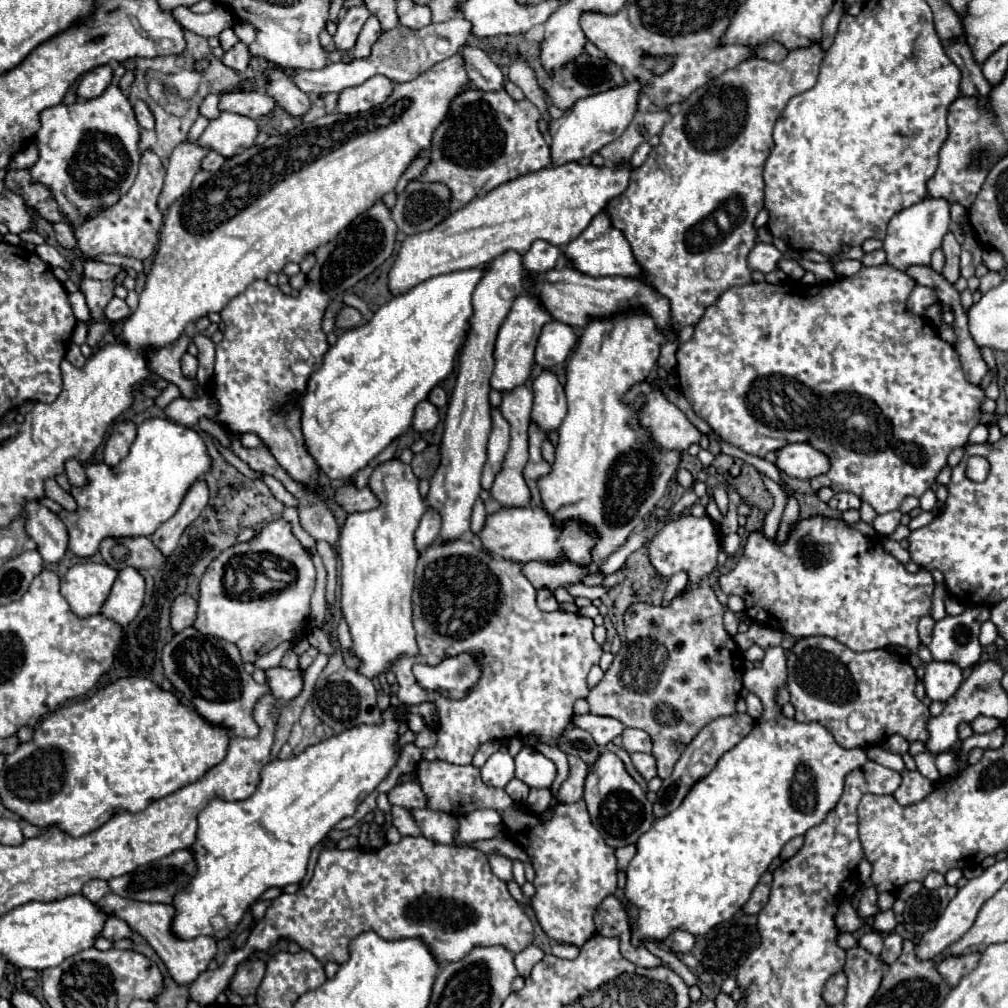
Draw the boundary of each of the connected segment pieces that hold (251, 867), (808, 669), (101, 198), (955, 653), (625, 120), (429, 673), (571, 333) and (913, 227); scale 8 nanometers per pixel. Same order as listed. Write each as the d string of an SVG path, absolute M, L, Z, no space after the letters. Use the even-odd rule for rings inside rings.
M395 708L383 712L383 724L365 726L345 730L329 740L323 740L315 746L309 746L299 756L289 760L273 758L261 772L261 782L255 794L241 802L227 802L223 798L215 798L209 806L199 814L199 830L197 840L189 848L195 858L197 872L191 878L189 886L175 892L171 906L175 908L175 916L171 920L171 934L181 940L191 940L195 936L211 936L215 940L227 938L235 932L239 920L245 910L255 904L255 900L267 888L283 888L287 884L299 884L307 870L307 860L311 850L327 836L327 832L343 818L353 816L355 808L371 794L379 782L387 778L391 768L399 758L397 744L397 720ZM223 914L227 918L227 930L215 932L211 928L211 918Z
M799 638L787 656L787 688L797 722L823 724L843 748L869 748L891 734L925 742L929 708L915 696L917 676L907 658L889 650L853 652L833 638Z
M111 84L99 98L71 106L59 104L41 112L41 128L35 134L39 160L29 168L31 182L51 190L61 214L77 228L87 218L111 208L135 182L141 152L139 124L129 98ZM73 208L77 212L73 212Z
M967 606L963 614L939 620L929 644L933 660L953 662L959 668L975 666L981 656L979 628L989 616L989 608L985 606Z
M633 78L633 80L627 80L623 86L577 100L577 104L573 104L573 108L569 108L561 118L551 120L553 164L565 164L565 162L587 158L597 150L601 150L605 144L617 140L633 120L641 92L643 92L641 80Z
M455 656L445 658L439 666L415 664L413 674L423 688L441 692L449 698L463 698L477 682L477 676L481 676L481 668L477 668L473 656Z
M557 320L545 324L539 342L537 342L537 352L535 352L535 362L541 368L553 368L569 356L571 348L575 346L577 336L575 330L567 324L561 324Z
M923 198L921 202L903 208L889 220L887 238L883 242L883 248L887 252L887 264L893 268L909 268L913 264L929 266L931 252L941 246L943 236L949 232L949 202L945 198Z

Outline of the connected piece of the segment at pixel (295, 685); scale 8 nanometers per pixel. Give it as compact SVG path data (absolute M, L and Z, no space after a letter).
M271 668L267 670L267 680L271 692L279 700L291 700L303 690L303 672L297 670L285 670L285 668Z

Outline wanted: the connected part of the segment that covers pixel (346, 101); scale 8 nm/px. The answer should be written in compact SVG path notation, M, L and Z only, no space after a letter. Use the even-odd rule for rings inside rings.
M373 76L373 80L367 80L357 88L347 88L345 92L341 92L337 110L339 114L365 112L373 106L383 104L391 92L393 92L391 80L385 80L385 76Z

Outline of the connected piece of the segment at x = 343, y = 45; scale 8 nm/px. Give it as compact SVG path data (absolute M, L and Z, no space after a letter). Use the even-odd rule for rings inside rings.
M349 8L345 18L337 22L337 32L333 36L333 42L335 42L335 48L339 52L349 52L353 50L355 42L357 42L357 36L363 28L363 24L367 22L369 18L369 10L367 8Z

